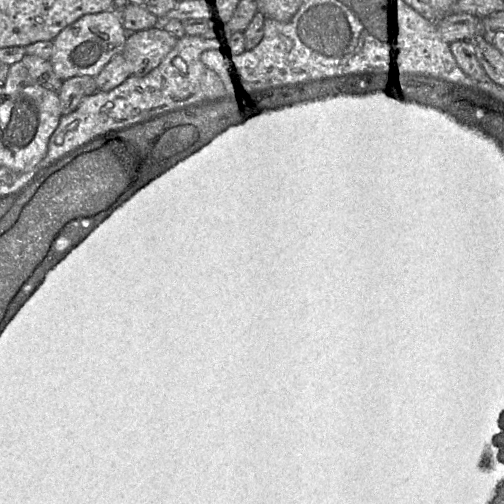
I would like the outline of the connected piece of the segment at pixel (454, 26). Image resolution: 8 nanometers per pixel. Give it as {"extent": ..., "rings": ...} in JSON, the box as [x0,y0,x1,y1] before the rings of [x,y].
{"extent":[436,13,491,41],"rings":[[[452,13],[436,20],[437,31],[443,41],[475,39],[480,35],[491,36],[483,27],[483,17],[471,13]]]}

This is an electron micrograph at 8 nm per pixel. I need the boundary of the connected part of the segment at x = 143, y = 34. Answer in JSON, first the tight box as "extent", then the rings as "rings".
{"extent":[121,27,177,76],"rings":[[[155,27],[129,33],[121,52],[126,60],[129,76],[144,76],[156,68],[177,39],[169,32]]]}

